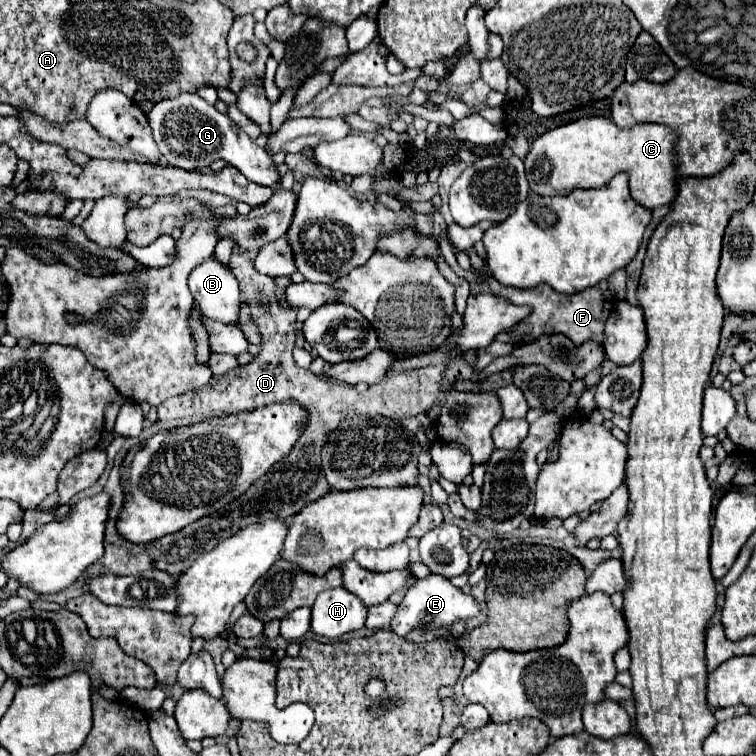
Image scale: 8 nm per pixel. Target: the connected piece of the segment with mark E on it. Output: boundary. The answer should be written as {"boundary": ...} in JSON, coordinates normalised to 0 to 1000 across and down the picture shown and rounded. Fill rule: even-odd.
{"boundary":[[[569,759],[569,762],[558,765],[558,767],[550,767],[550,772],[537,780],[537,788],[534,788],[532,799],[526,802],[524,817],[519,820],[519,833],[526,841],[540,841],[542,836],[561,833],[566,828],[593,831],[603,820],[619,820],[624,815],[632,815],[635,810],[638,810],[635,796],[627,788],[614,786],[608,778],[598,775],[598,770],[593,765]]]}

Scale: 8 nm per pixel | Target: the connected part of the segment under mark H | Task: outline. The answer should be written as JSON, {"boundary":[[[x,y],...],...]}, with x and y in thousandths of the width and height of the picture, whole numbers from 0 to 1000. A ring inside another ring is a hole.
{"boundary":[[[458,778],[431,780],[413,802],[413,836],[431,844],[447,844],[458,836],[476,833],[484,823],[487,804]]]}

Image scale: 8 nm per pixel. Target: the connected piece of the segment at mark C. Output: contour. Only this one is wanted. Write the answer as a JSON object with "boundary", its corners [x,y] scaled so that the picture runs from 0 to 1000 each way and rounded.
{"boundary":[[[772,156],[757,164],[733,169],[701,193],[696,217],[696,235],[701,251],[714,259],[754,257],[765,249],[794,249],[812,230],[828,228],[833,235],[836,262],[854,272],[881,272],[894,259],[894,222],[892,222],[892,175],[876,164],[841,164],[831,172],[817,169],[804,156]]]}

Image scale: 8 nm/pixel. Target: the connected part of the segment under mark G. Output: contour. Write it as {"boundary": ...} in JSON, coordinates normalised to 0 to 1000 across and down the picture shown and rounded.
{"boundary":[[[238,124],[217,135],[204,138],[196,151],[201,167],[204,188],[225,220],[241,225],[265,225],[278,220],[283,212],[296,212],[299,217],[315,222],[331,241],[344,246],[362,246],[368,238],[365,220],[360,217],[352,198],[328,183],[299,151],[291,151],[283,140],[272,138],[262,124]]]}

